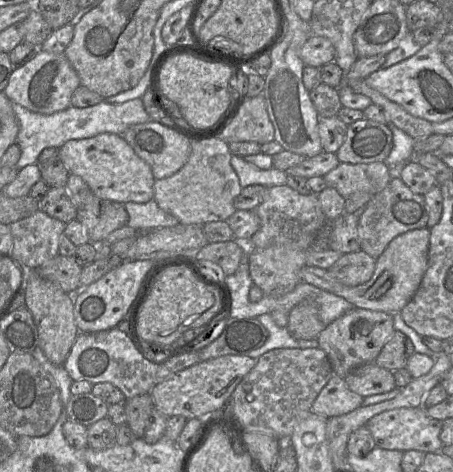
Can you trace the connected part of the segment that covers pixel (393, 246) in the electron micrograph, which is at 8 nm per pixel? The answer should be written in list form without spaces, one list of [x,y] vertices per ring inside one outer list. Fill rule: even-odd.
[[[429,228],[414,229],[395,237],[376,259],[371,279],[362,285],[344,285],[329,270],[311,265],[305,265],[300,270],[300,280],[340,296],[356,308],[396,314],[412,299],[420,286],[428,263],[429,239]]]

